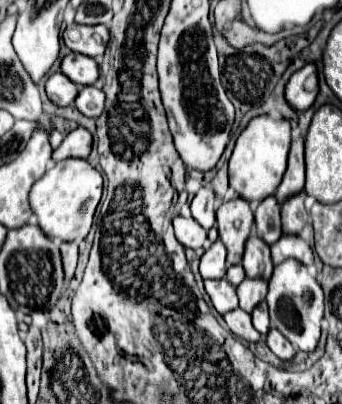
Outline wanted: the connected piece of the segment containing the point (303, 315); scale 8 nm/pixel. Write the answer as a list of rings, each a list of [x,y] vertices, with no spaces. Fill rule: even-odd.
[[[286,259],[274,267],[266,303],[270,309],[270,321],[274,321],[278,331],[296,349],[300,349],[300,351],[316,349],[318,339],[320,339],[320,321],[324,315],[324,293],[304,263],[300,263],[296,259]]]

